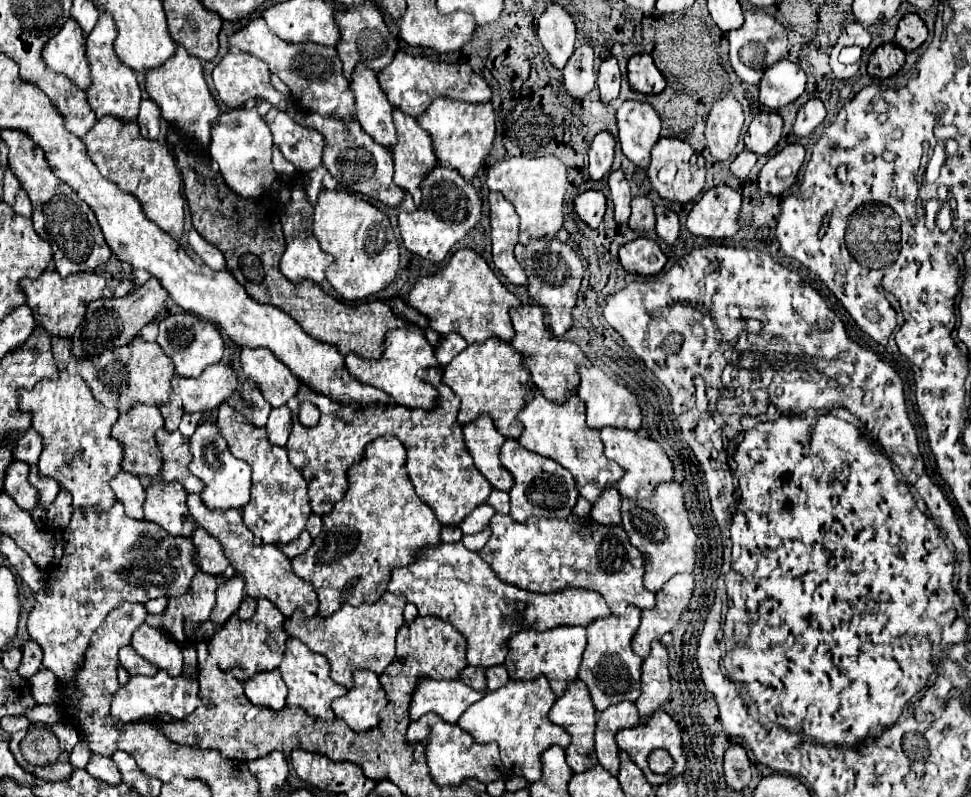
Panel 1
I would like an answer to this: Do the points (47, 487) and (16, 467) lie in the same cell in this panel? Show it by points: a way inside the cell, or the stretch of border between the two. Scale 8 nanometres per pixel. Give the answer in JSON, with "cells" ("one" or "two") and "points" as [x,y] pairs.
{"cells":"two","points":[[30,465],[29,480],[30,483],[33,484],[33,486],[36,486],[37,490],[39,490],[40,492],[40,507]]}

